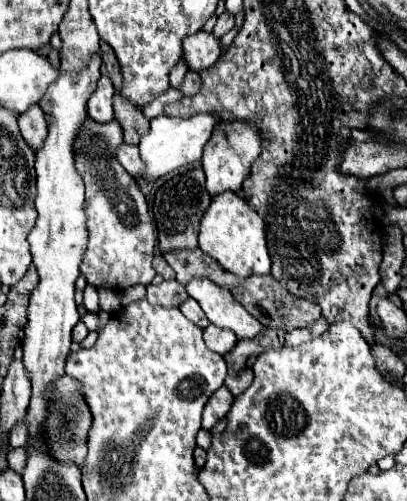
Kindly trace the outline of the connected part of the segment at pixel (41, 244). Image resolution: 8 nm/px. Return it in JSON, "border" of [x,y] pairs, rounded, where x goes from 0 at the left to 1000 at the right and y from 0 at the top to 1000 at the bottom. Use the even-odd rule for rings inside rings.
{"border":[[[236,108],[221,128],[187,148],[147,148],[128,164],[98,200],[98,216],[128,232],[118,248],[118,271],[108,291],[88,307],[88,419],[93,443],[69,467],[69,487],[79,503],[79,527],[93,539],[98,563],[74,587],[69,607],[69,647],[59,655],[59,735],[79,762],[79,794],[64,826],[69,882],[79,866],[98,858],[98,842],[118,822],[118,778],[128,762],[157,747],[157,723],[172,707],[172,663],[192,647],[197,631],[182,607],[182,563],[197,551],[197,523],[211,491],[211,423],[206,423],[206,363],[182,335],[177,287],[192,259],[211,236],[211,204],[236,180],[246,156],[246,108]]]}

